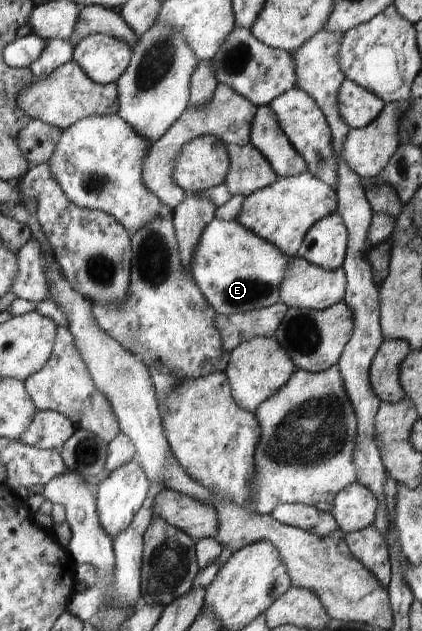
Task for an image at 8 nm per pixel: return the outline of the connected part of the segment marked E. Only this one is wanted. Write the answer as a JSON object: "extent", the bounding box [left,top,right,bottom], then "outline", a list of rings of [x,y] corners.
{"extent":[192,217,293,315],"outline":[[[217,217],[206,225],[192,257],[192,278],[217,315],[254,312],[280,303],[281,283],[293,267],[293,257],[286,256],[274,243],[262,239],[238,221]]]}

